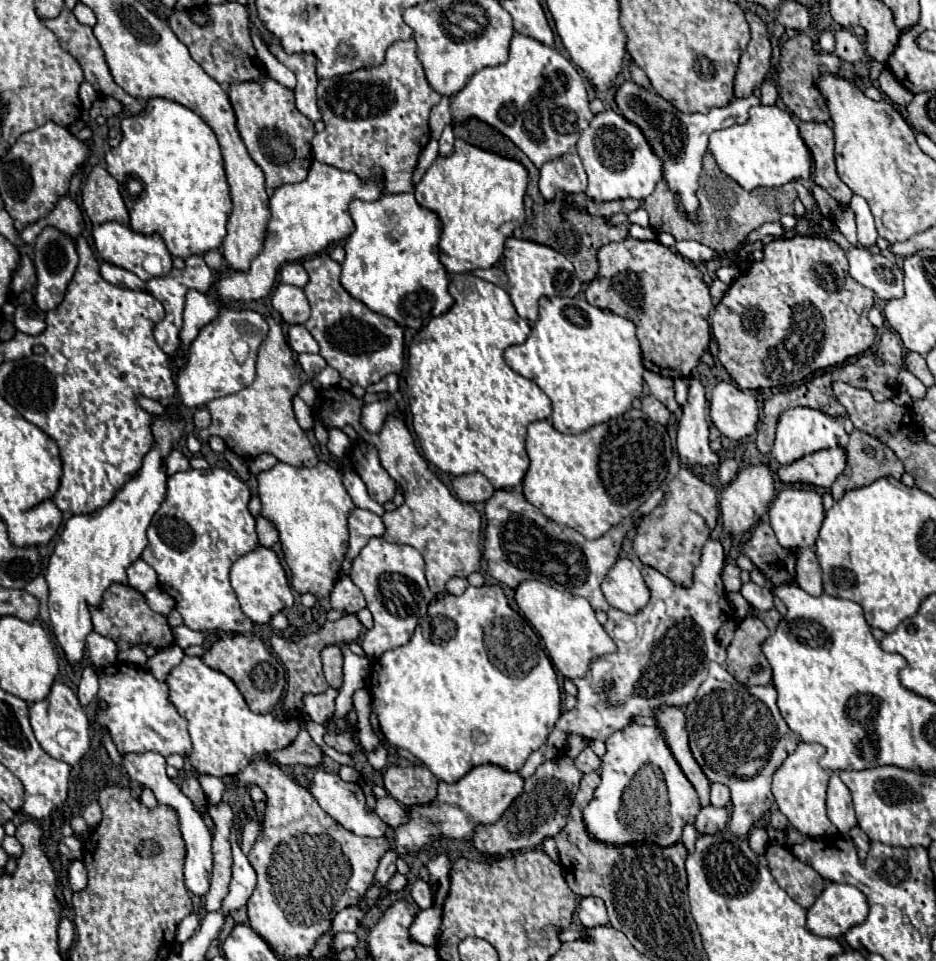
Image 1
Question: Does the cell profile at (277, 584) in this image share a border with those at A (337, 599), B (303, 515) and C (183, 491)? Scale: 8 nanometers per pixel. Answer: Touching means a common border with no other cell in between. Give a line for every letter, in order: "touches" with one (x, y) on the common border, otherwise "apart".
A: apart
B: touches (287, 572)
C: touches (233, 588)

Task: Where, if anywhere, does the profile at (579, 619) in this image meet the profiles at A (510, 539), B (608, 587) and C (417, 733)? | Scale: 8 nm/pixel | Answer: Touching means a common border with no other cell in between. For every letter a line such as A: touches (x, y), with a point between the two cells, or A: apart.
A: touches (558, 590)
B: apart
C: touches (540, 640)

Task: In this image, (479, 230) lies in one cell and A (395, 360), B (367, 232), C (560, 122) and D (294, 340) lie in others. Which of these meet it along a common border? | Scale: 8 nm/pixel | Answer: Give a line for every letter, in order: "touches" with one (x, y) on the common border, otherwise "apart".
A: apart
B: touches (439, 234)
C: touches (451, 152)
D: apart

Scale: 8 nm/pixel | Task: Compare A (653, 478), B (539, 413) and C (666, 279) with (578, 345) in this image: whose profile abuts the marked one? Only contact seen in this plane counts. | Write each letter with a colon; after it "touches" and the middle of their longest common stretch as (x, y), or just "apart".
A: touches (586, 429)
B: touches (545, 395)
C: touches (623, 317)

